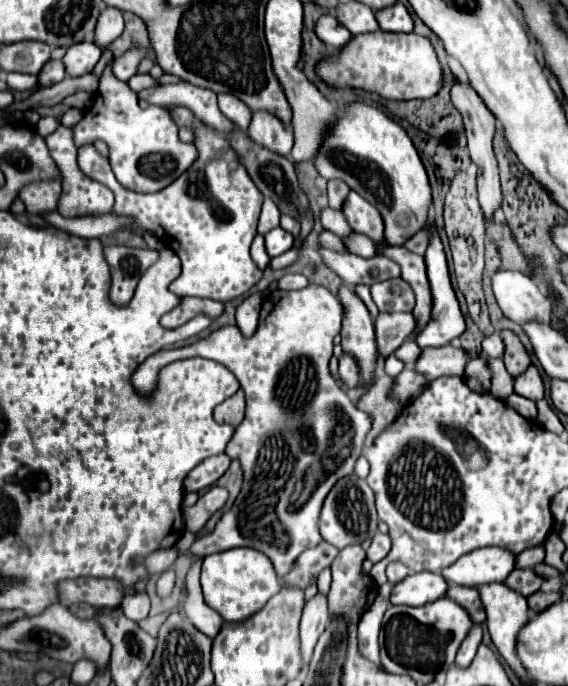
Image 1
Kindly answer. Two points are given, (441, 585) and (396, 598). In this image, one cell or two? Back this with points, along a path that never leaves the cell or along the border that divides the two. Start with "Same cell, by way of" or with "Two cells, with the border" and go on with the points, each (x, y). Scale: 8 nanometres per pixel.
Same cell, by way of (440, 586)

